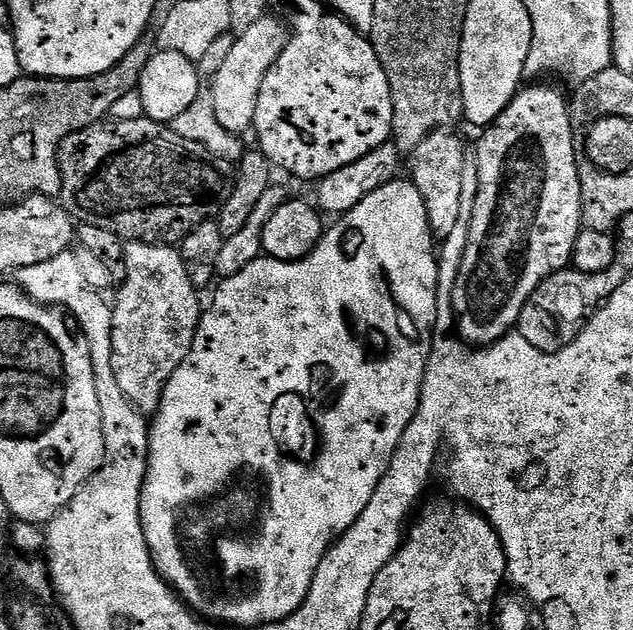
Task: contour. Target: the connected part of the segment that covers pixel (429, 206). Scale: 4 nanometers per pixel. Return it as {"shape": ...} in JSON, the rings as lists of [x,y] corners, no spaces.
{"shape":[[[434,131],[419,142],[412,153],[413,169],[410,179],[419,189],[422,205],[426,207],[426,215],[431,229],[445,237],[455,228],[462,206],[462,184],[464,176],[464,147],[454,135]]]}

